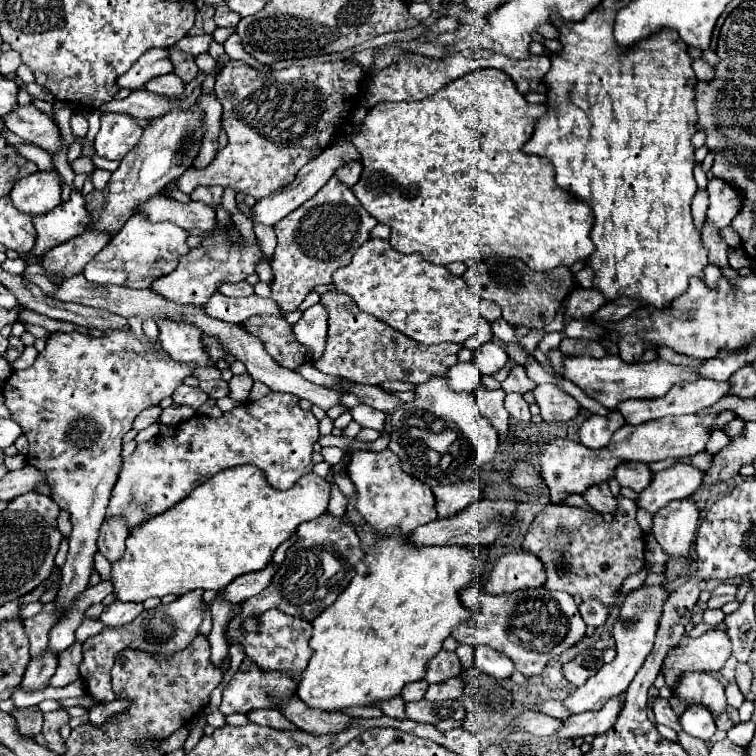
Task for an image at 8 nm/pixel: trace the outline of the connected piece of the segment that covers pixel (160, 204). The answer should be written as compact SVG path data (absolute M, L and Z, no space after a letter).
M152 196L136 212L142 212L152 222L174 222L184 230L198 230L202 234L216 228L216 212L202 202L176 202L166 196Z

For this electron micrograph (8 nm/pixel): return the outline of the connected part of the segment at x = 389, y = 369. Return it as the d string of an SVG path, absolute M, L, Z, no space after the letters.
M328 290L322 294L320 302L328 310L328 340L322 358L314 362L314 366L326 374L369 385L380 385L386 380L424 384L432 376L446 376L448 368L458 362L456 352L462 348L460 344L418 344L356 308L356 304L352 304L352 300L342 292Z

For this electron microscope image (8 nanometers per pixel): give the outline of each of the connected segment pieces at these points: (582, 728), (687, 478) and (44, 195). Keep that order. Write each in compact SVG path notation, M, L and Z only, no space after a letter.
M614 696L598 712L574 714L574 716L562 720L560 730L556 730L550 738L556 742L562 742L562 740L574 740L574 738L584 738L584 736L604 734L606 730L610 730L614 726L618 714L620 714L620 702Z
M674 464L662 472L656 472L650 486L638 494L638 506L650 514L656 514L672 500L690 498L700 486L702 472L688 464Z
M36 172L16 182L10 192L14 208L32 218L42 216L44 212L56 208L60 198L60 176L58 172Z

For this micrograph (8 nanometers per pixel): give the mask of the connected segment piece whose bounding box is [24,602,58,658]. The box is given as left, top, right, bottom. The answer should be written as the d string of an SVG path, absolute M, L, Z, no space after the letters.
M44 604L44 610L30 620L24 620L26 636L30 640L30 658L38 658L48 648L48 632L58 622L54 604Z

